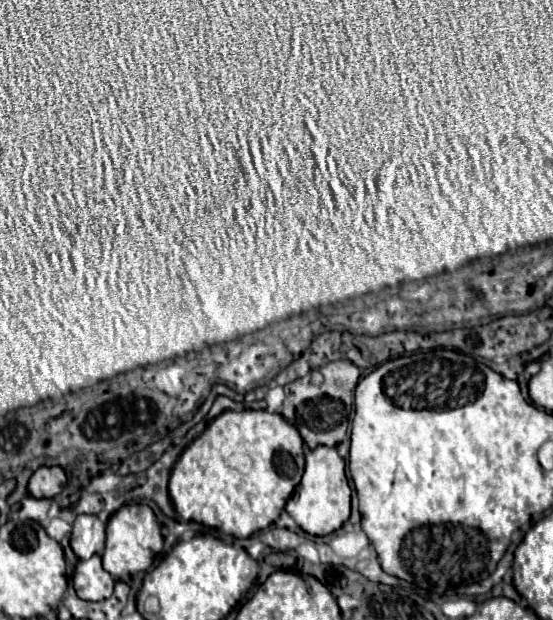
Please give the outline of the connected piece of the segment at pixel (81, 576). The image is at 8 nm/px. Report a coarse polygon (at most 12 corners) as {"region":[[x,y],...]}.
{"region":[[100,555],[78,561],[72,583],[80,599],[102,601],[116,581]]}

